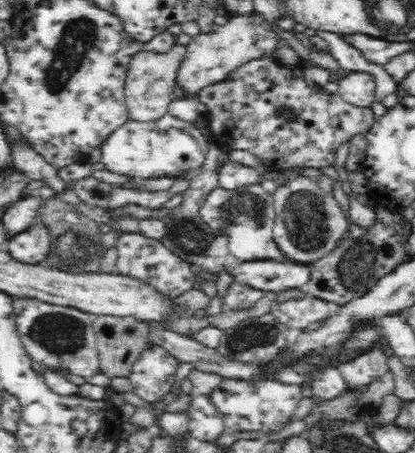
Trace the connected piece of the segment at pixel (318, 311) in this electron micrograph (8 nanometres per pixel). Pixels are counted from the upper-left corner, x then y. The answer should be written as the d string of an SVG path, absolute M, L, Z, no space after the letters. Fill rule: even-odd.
M301 298L278 302L273 316L288 328L304 329L313 322L328 319L331 316L331 304L322 298Z

